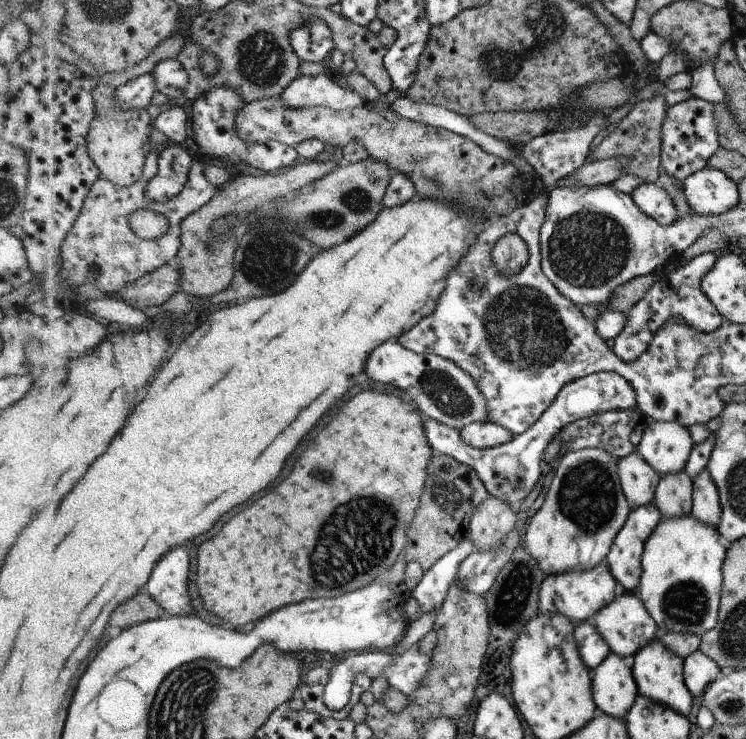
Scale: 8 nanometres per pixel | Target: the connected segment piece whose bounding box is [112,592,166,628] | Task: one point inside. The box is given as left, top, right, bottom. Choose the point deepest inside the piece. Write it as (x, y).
(143, 608)

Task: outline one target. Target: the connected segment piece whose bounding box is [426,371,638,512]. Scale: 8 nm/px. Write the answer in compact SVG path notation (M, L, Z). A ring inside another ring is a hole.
M598 371L566 383L552 406L528 431L516 435L512 442L507 442L502 446L479 449L467 445L459 435L459 430L432 419L426 420L426 432L436 452L454 457L462 464L475 468L478 476L485 483L485 487L489 489L489 493L498 497L498 500L506 500L510 508L517 512L542 475L546 447L564 426L609 410L628 410L628 408L637 410L636 402L636 393L625 378L612 371Z

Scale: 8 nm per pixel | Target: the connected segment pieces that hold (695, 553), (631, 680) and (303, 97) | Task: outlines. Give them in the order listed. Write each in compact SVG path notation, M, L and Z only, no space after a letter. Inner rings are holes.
M691 514L662 518L662 524L658 524L658 532L650 538L650 544L646 544L646 556L641 556L641 582L636 593L657 621L661 633L690 632L701 637L716 626L724 586L724 562L728 554L720 543L720 535L713 525Z
M611 652L592 670L592 678L598 710L624 719L640 694L630 661Z
M326 75L299 77L285 90L281 96L286 108L302 108L304 106L326 106L337 111L348 111L360 108L365 100L350 88L341 88Z

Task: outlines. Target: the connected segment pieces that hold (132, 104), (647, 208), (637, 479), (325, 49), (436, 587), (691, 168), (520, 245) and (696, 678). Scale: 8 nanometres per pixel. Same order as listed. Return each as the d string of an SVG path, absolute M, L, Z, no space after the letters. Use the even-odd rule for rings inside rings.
M155 73L144 74L116 89L116 103L120 110L148 108L158 91Z
M654 183L638 186L630 196L640 206L641 211L657 220L658 224L670 226L681 219L670 195Z
M630 452L617 462L621 476L621 486L629 503L634 507L646 506L656 498L656 490L661 475L641 456L640 453Z
M310 18L304 26L294 28L292 40L300 62L322 62L335 48L328 24L318 18Z
M468 535L462 544L444 558L434 563L430 570L426 570L418 586L414 588L412 596L420 604L420 617L427 612L436 612L444 602L448 588L456 579L458 568L465 558L474 552L474 544Z
M690 97L666 110L661 126L660 166L666 174L685 182L690 175L708 166L709 160L721 148L717 129L716 109L708 97Z
M516 234L503 236L493 251L493 258L506 276L512 276L514 272L518 274L528 262L528 247L524 240Z
M700 650L684 659L685 683L693 696L704 696L711 684L718 678L721 667L717 661L704 655Z

